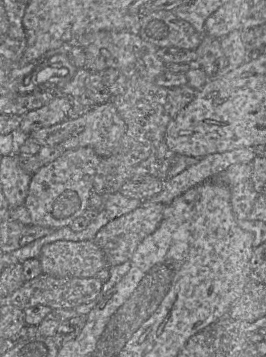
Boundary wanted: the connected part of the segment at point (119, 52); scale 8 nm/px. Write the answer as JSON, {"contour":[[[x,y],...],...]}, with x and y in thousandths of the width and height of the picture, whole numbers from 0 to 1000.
{"contour":[[[481,84],[372,87],[342,120],[316,134],[323,190],[342,204],[383,204],[402,190],[429,190],[474,216],[470,258],[414,277],[466,336],[474,367],[444,420],[372,451],[353,493],[353,535],[372,546],[447,538],[474,507],[515,490],[568,490],[609,507],[628,499],[658,437],[624,403],[628,356],[733,275],[737,252],[711,235],[628,246],[583,232],[586,216],[628,199],[624,176],[594,157],[590,137],[523,95],[500,95]]]}

